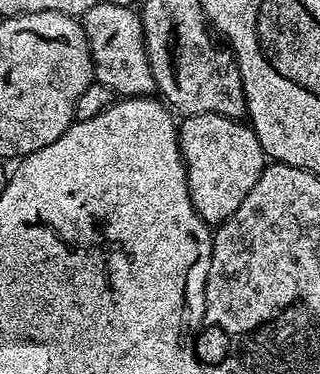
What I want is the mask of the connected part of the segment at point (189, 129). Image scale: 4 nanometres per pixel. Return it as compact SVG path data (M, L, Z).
M188 113L178 122L178 126L179 146L187 172L189 199L193 203L197 215L201 215L201 219L206 225L218 227L226 217L233 215L233 211L237 211L237 207L241 207L245 195L249 195L249 191L253 191L253 183L257 183L257 179L261 179L264 169L269 164L269 158L264 153L255 130L251 128L250 124L234 117L216 113Z

